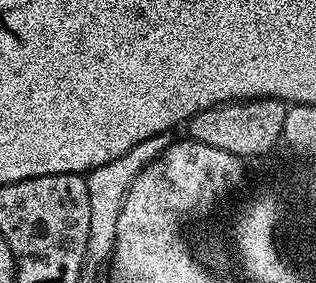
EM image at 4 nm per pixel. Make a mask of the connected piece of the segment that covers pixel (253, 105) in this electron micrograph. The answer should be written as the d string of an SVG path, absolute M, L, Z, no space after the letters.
M245 99L234 103L220 103L219 106L205 109L187 120L185 130L187 130L186 134L198 143L213 145L213 149L225 149L239 159L250 161L250 159L257 158L258 155L267 155L275 146L280 146L287 109L288 104L281 99Z

